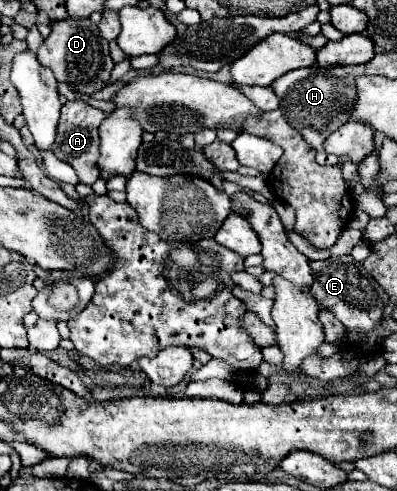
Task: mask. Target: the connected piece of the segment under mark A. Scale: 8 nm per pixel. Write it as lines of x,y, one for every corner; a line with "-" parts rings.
68,101
62,105
62,113
60,113
60,121
58,121
58,131
56,131
56,141
54,141
54,155
60,161
66,161
74,167
80,183
84,185
92,185
98,177
100,171
96,167
98,161
98,151
100,151
100,137
98,137
98,127
100,123
106,119
106,113
102,113
100,109
88,105
86,101

